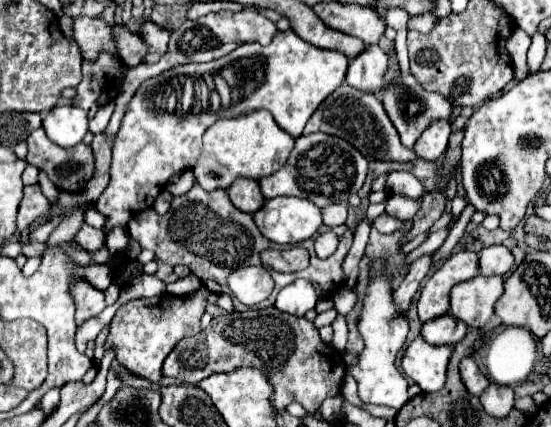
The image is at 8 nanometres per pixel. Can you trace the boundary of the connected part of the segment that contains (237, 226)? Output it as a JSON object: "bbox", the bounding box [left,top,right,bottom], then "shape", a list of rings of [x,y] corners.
{"bbox":[128,184,274,294],"shape":[[[194,184],[188,194],[174,198],[164,216],[158,216],[152,208],[138,212],[128,222],[128,232],[142,248],[152,250],[164,264],[188,266],[192,274],[216,294],[230,294],[226,284],[228,276],[242,266],[262,266],[260,252],[274,248],[274,242],[266,240],[256,228],[252,214],[240,212],[232,206],[226,190],[206,192],[200,184]]]}

